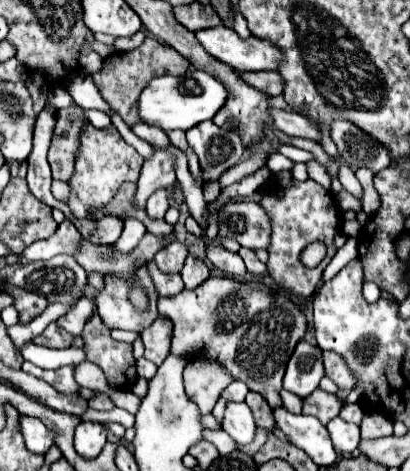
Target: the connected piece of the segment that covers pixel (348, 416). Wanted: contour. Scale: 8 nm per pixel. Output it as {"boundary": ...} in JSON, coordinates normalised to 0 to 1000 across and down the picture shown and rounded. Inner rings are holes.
{"boundary":[[[846,858],[837,862],[837,870],[827,875],[827,883],[841,892],[841,896],[856,896],[856,900],[876,900],[880,887],[885,887],[890,870],[880,866],[880,858]]]}

